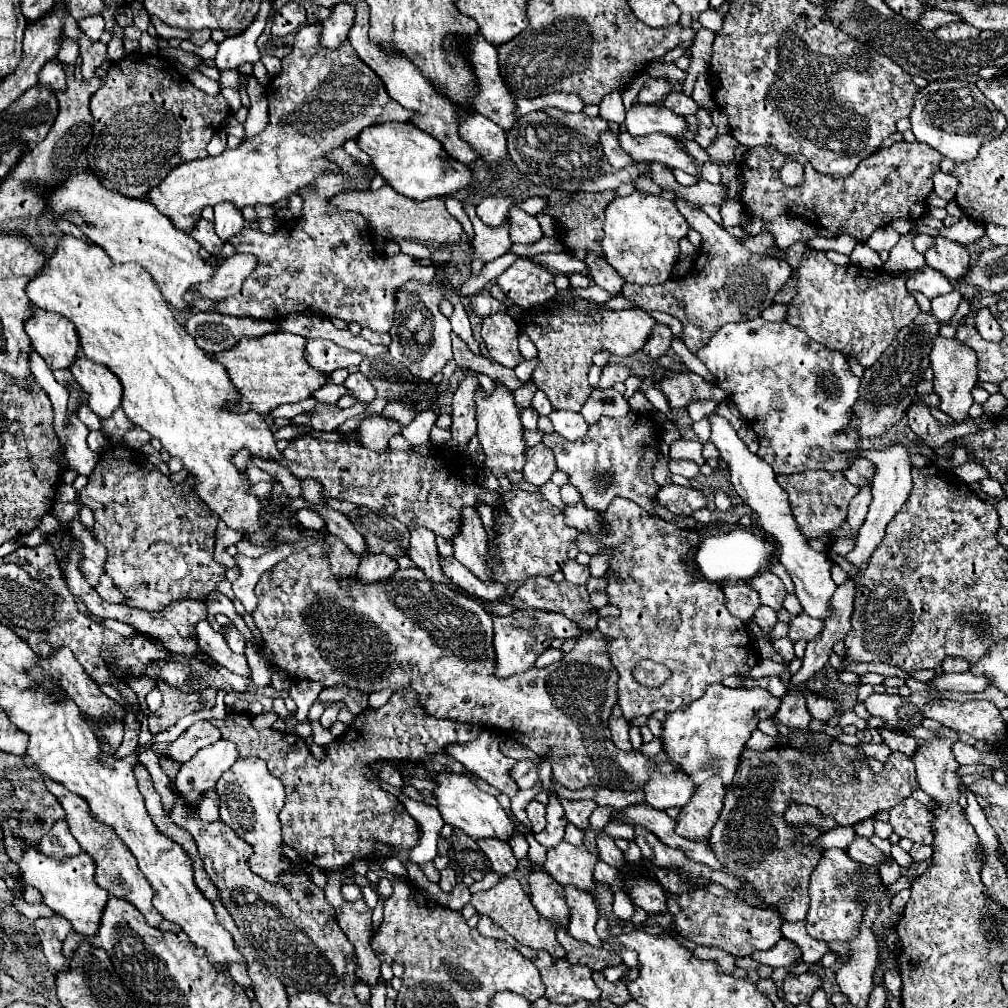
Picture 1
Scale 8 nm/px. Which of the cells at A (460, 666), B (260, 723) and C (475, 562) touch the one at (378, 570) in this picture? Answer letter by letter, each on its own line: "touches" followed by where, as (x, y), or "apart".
A: touches (377, 580)
B: apart
C: apart

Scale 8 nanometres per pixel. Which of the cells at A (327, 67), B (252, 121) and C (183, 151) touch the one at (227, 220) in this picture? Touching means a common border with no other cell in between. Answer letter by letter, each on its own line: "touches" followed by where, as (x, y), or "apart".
A: touches (230, 202)
B: apart
C: apart

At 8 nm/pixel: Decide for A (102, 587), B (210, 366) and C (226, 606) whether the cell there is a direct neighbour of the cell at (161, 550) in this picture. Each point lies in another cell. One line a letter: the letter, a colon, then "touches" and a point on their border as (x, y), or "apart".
A: touches (115, 586)
B: touches (201, 498)
C: touches (208, 594)

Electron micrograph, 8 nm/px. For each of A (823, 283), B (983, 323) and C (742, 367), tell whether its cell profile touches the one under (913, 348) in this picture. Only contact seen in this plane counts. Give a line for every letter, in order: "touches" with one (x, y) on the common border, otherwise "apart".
A: touches (893, 340)
B: apart
C: touches (853, 413)

